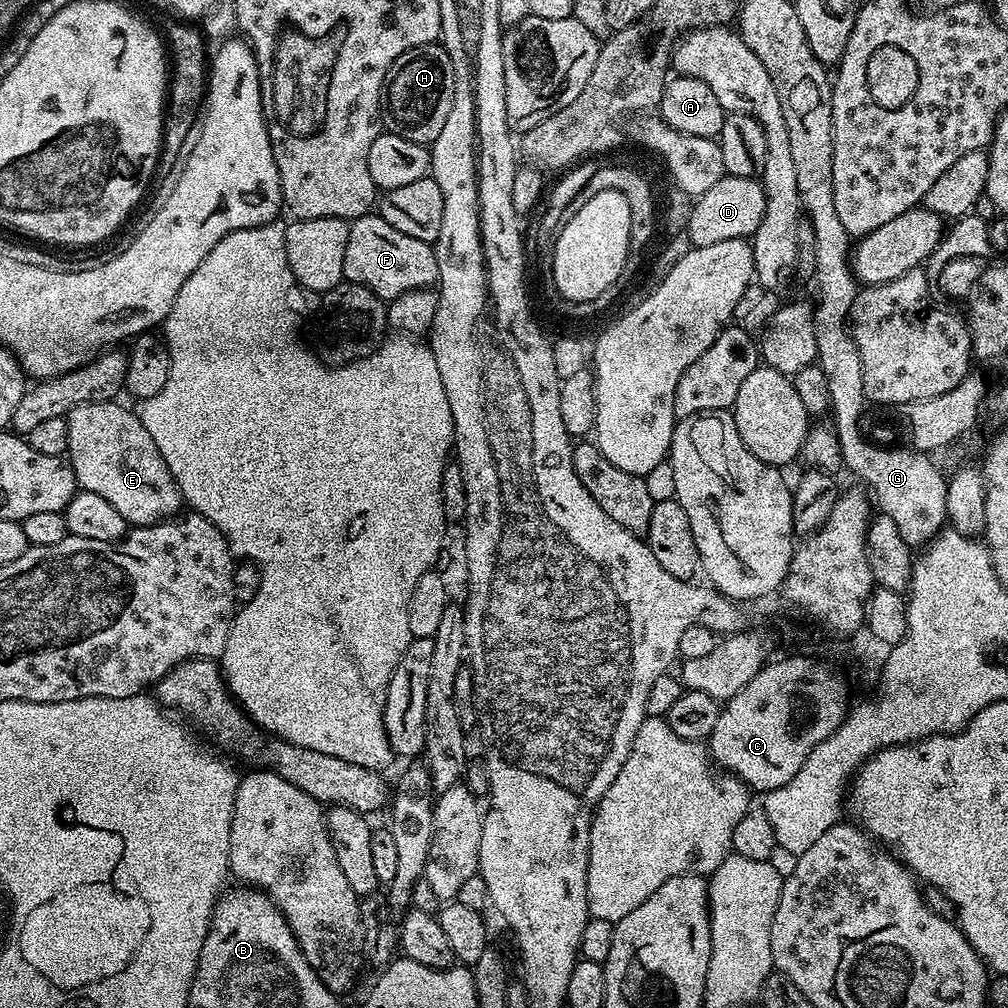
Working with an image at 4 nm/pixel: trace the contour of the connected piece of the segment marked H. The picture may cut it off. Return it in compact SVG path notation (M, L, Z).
M436 42L424 44L420 48L411 48L395 60L384 79L382 124L387 131L398 134L402 138L410 138L410 142L430 146L436 141L438 134L442 134L442 126L446 126L446 114L450 114L450 106L453 102L454 66L446 50Z

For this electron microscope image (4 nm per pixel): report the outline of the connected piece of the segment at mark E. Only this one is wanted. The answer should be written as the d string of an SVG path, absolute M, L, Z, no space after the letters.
M120 402L83 404L73 408L66 419L66 459L83 491L106 498L132 526L159 524L181 511L180 487L174 482L158 446L154 446L154 438L150 438L133 409L131 412L123 408Z

